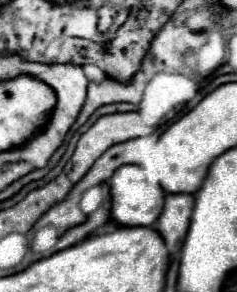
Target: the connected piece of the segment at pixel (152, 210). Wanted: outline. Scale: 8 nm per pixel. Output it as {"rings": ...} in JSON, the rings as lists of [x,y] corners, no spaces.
{"rings":[[[121,166],[109,180],[111,222],[119,226],[153,226],[161,214],[165,192],[157,184],[137,180],[137,166]]]}

